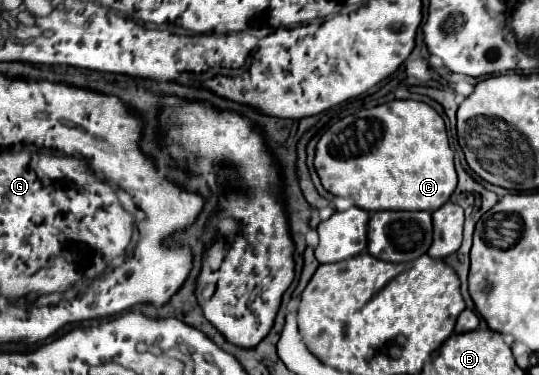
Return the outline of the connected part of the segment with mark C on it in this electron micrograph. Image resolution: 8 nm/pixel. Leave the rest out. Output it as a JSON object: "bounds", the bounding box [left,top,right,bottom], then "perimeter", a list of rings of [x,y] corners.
{"bounds":[313,101,457,213],"perimeter":[[[391,101],[339,119],[321,135],[313,165],[325,191],[337,197],[347,197],[355,207],[370,213],[383,210],[435,211],[449,201],[457,185],[445,123],[433,107],[419,101]]]}

